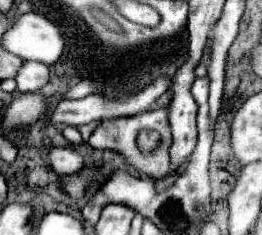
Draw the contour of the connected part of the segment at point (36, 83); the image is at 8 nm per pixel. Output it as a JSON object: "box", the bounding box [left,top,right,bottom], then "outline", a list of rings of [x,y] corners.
{"box":[16,61,50,91],"outline":[[[26,61],[16,75],[18,91],[40,91],[50,81],[50,67],[38,61]]]}

